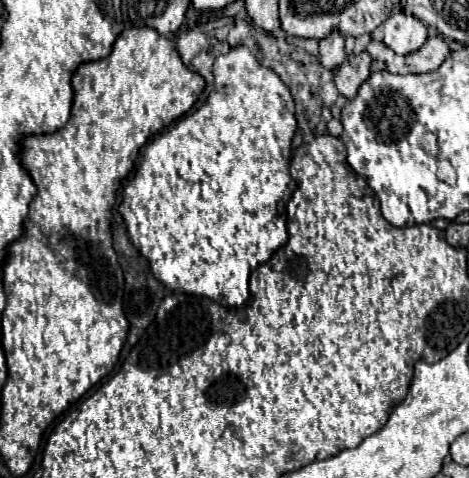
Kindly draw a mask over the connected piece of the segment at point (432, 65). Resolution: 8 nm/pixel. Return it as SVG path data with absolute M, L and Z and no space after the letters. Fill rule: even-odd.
M431 36L429 42L425 42L425 46L417 50L417 54L397 56L391 48L377 40L371 40L367 44L367 52L371 54L371 58L383 60L385 68L393 74L425 74L437 70L451 54L451 48L441 36Z

